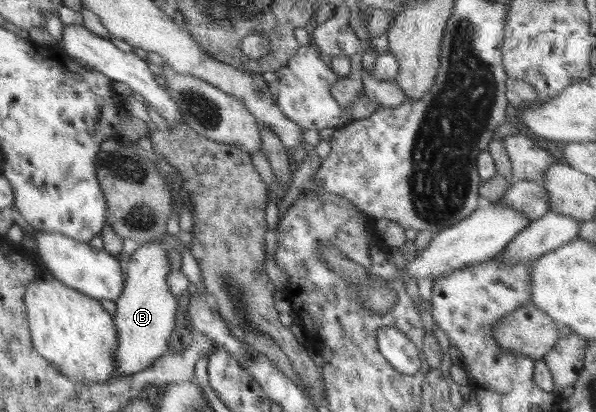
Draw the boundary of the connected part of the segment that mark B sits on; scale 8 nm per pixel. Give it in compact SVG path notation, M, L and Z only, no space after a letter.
M161 238L155 243L140 245L124 260L125 284L116 302L115 316L112 316L118 336L115 351L117 377L141 372L167 352L167 339L174 329L178 310L177 298L166 283L171 272L166 255L168 251Z

